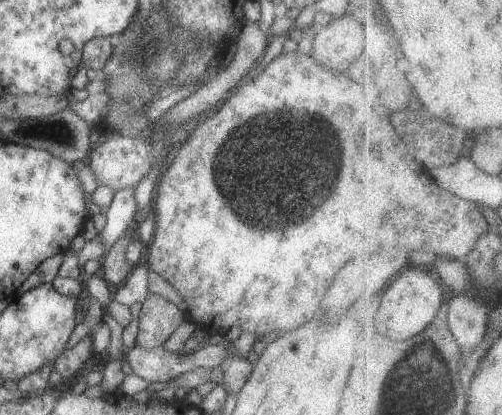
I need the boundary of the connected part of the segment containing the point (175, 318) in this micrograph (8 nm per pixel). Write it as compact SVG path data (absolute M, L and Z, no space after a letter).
M148 293L139 315L137 346L143 349L163 346L167 338L187 319L173 302L156 293Z

